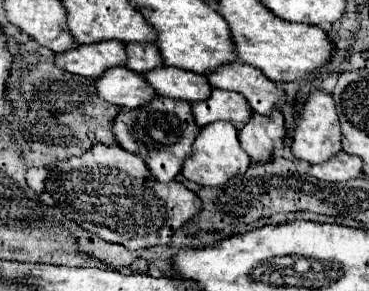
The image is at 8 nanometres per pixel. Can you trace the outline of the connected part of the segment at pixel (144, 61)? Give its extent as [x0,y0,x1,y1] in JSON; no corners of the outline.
[126,43,164,75]

